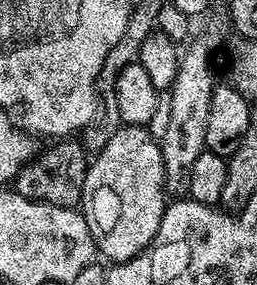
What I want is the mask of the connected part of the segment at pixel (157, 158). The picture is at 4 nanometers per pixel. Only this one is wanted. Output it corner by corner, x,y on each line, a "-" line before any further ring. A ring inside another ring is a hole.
123,124
112,135
108,145
96,153
86,171
80,212
82,218
88,223
88,231
94,240
95,250
101,256
103,253
110,263
130,261
150,248
154,236
158,234
162,213
168,204
162,146
155,138
154,141
150,138
150,131
149,128
140,125

